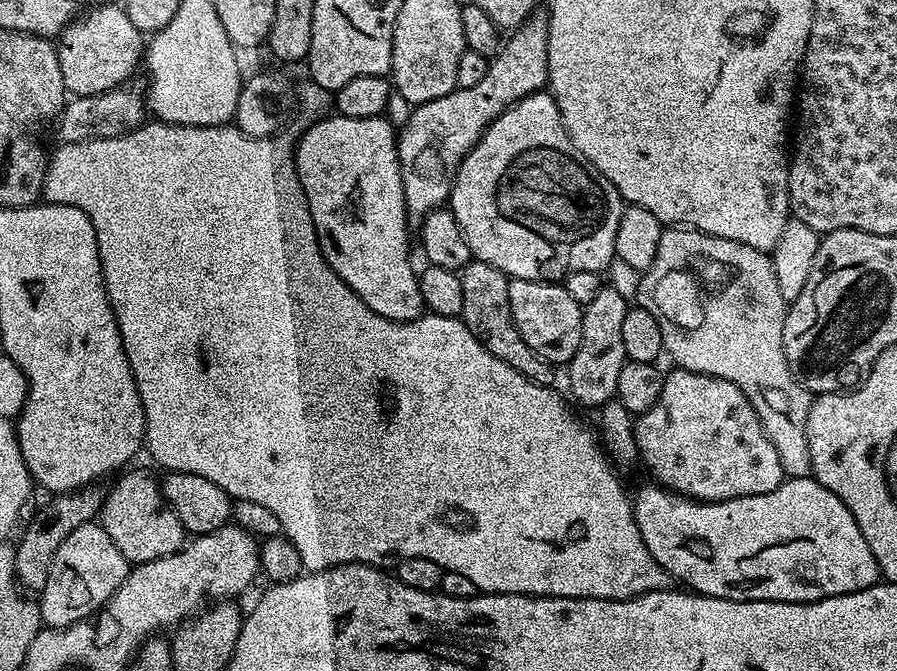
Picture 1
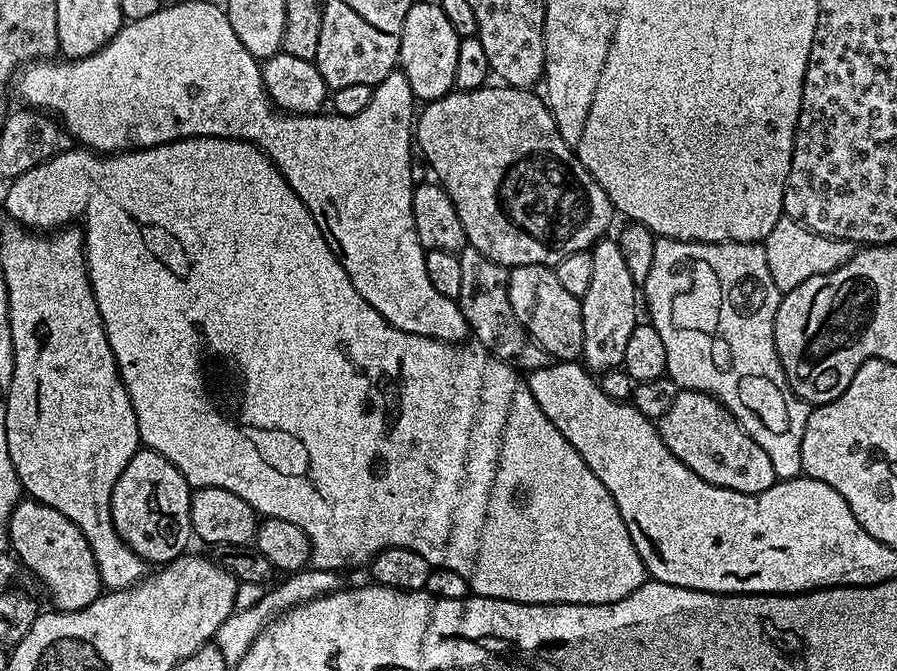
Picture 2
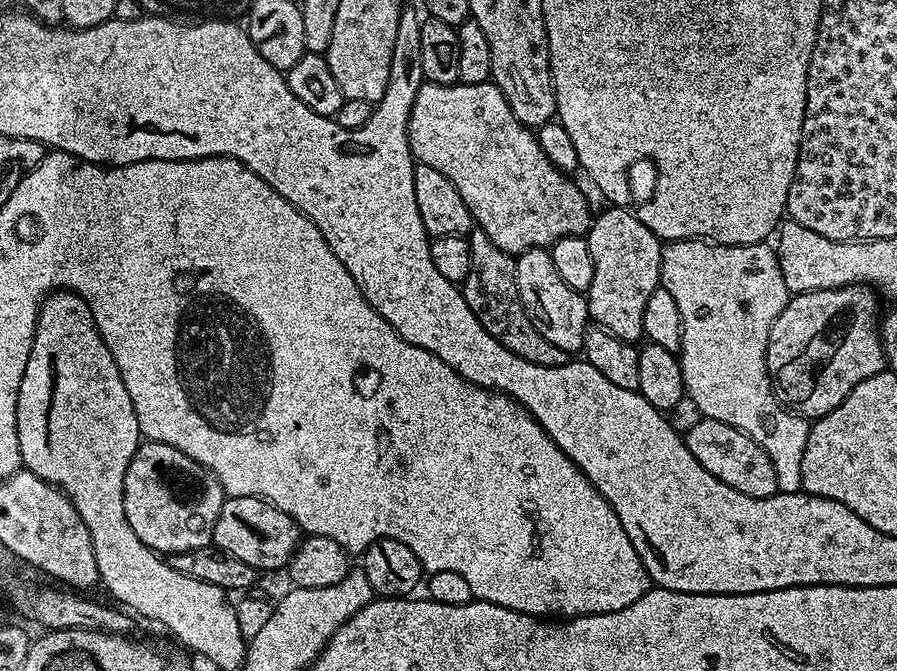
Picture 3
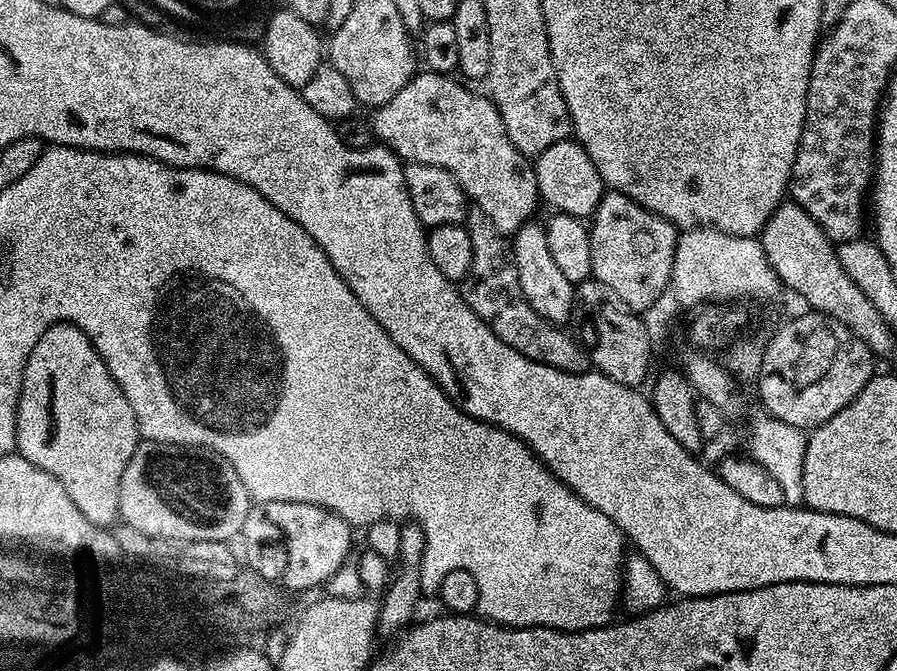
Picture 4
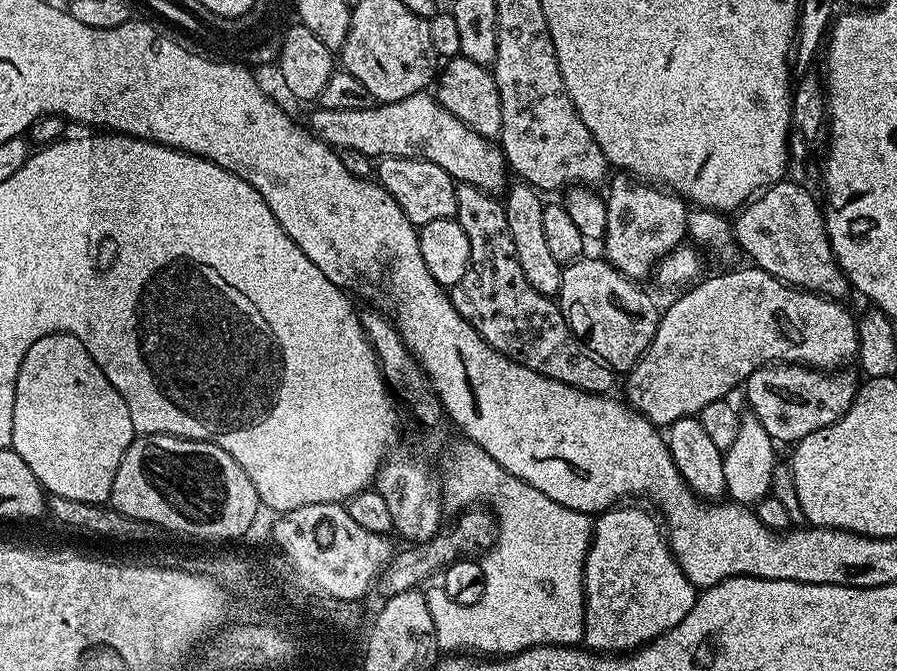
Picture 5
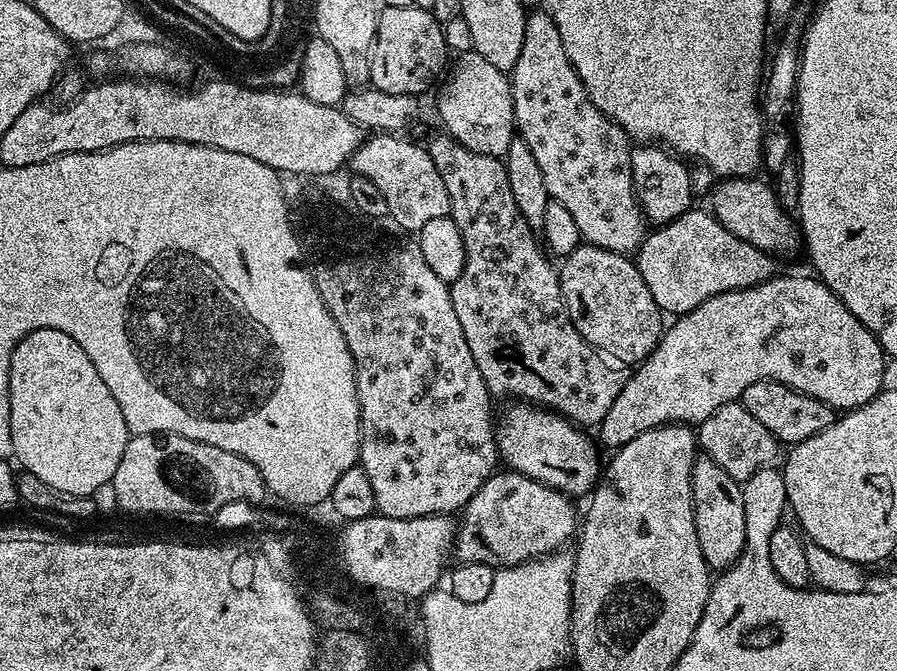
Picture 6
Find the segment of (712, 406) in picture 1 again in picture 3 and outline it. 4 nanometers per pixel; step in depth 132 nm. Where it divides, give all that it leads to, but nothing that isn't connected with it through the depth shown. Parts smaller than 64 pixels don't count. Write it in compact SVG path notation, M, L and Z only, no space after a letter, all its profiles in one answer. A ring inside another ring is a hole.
M702 418L686 434L686 443L690 454L698 458L698 462L714 478L726 482L734 490L746 494L750 498L766 498L774 496L778 491L778 478L774 474L774 466L770 458L746 435L739 432L734 426L730 426L721 420Z

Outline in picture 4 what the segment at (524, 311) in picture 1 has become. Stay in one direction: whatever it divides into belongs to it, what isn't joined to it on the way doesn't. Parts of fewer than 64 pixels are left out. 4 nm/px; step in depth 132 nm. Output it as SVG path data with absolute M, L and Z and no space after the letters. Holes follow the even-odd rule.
M536 223L522 225L511 237L512 261L518 270L518 282L522 286L526 302L530 302L532 309L551 324L564 326L571 321L572 307L576 304L576 290L570 278L565 278L559 266L554 263L550 246L546 243L544 224Z

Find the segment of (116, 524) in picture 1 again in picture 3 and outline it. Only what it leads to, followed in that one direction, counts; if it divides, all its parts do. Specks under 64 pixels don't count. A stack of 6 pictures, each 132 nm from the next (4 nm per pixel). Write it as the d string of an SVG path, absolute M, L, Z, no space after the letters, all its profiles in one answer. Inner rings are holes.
M162 442L141 443L126 470L124 509L130 530L157 554L209 547L214 522L218 522L218 510L222 510L225 499L224 487L209 468L203 468L194 458L182 454L182 450L174 450L174 446Z

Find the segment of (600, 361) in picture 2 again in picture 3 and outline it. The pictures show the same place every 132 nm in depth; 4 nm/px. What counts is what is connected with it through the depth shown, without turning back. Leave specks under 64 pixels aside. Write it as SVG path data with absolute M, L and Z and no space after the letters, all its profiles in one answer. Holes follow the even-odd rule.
M615 206L605 207L605 212L595 217L592 227L588 229L588 245L594 257L594 282L590 282L590 290L586 293L588 315L599 327L620 340L636 342L644 336L642 314L646 314L646 301L650 294L660 287L660 254L662 242L642 222L638 222L635 211Z

